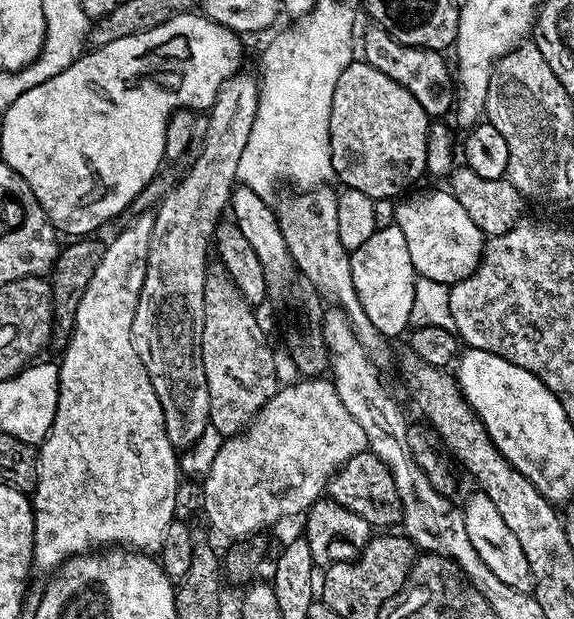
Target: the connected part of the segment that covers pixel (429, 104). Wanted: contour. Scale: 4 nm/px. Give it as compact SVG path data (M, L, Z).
M375 23L367 26L364 33L363 60L370 63L370 67L378 67L382 75L390 75L394 83L402 83L418 103L427 111L429 118L440 119L444 112L451 110L454 105L454 81L450 76L450 65L444 62L445 54L434 49L415 49L409 45L398 43L381 25Z

